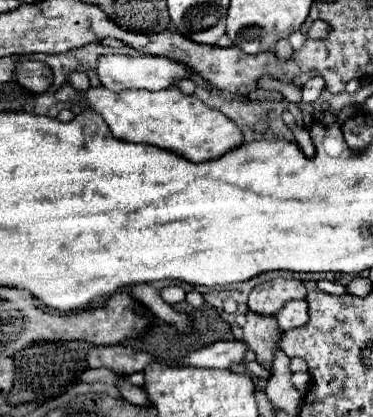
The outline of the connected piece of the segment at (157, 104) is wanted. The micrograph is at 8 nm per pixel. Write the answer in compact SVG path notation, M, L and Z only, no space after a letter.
M175 85L163 91L155 91L155 93L141 91L141 89L113 93L105 87L91 87L89 91L61 87L57 91L57 97L61 101L67 101L75 95L85 97L85 101L97 113L103 115L115 139L163 147L167 151L173 151L179 157L185 157L191 163L203 163L203 161L217 159L243 143L243 131L237 127L237 123L233 123L221 111L207 107L195 95L183 95Z

